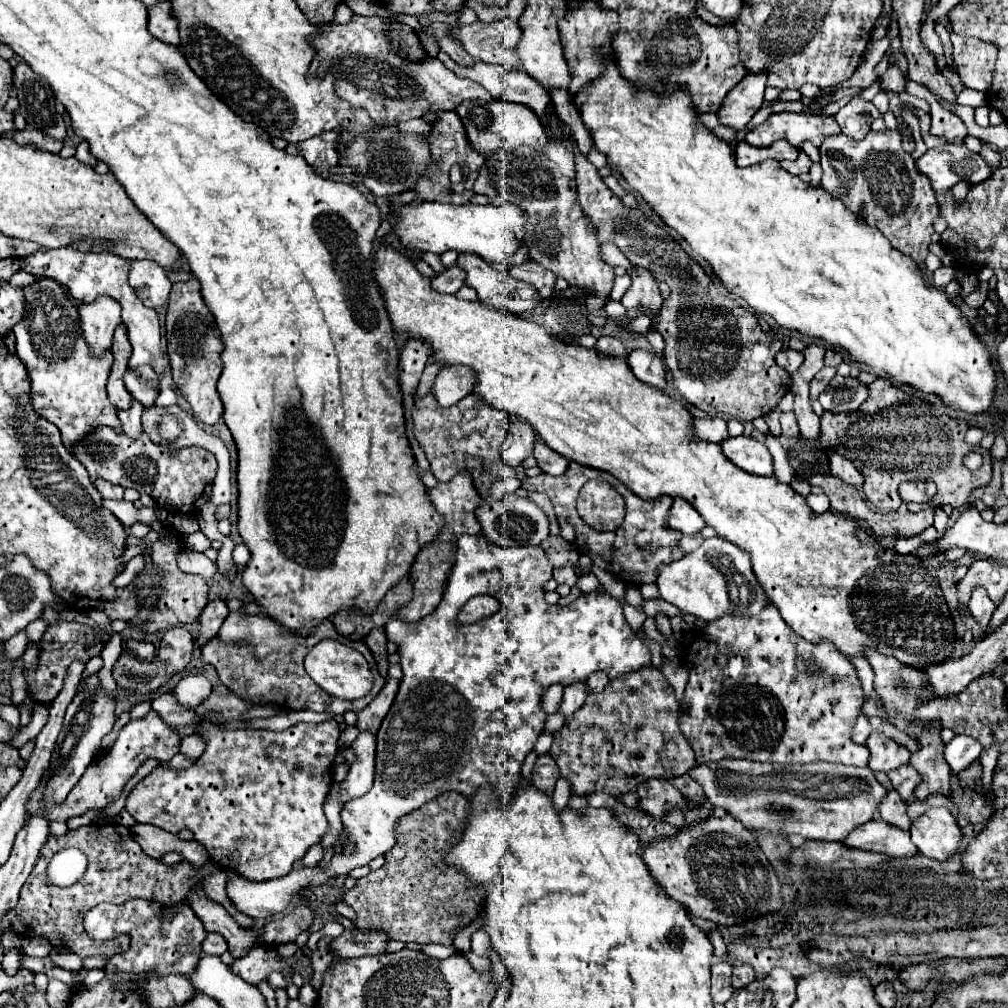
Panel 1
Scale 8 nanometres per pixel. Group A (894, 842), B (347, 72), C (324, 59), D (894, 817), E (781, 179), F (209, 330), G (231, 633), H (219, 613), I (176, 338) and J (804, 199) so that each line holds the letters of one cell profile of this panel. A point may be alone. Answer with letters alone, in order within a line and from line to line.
A
B C
D
E J
F I
G
H

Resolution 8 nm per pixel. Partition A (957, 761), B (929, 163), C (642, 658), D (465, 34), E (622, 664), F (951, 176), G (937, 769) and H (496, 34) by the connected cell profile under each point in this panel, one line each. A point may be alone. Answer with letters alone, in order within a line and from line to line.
A
B F
C E
D H
G

